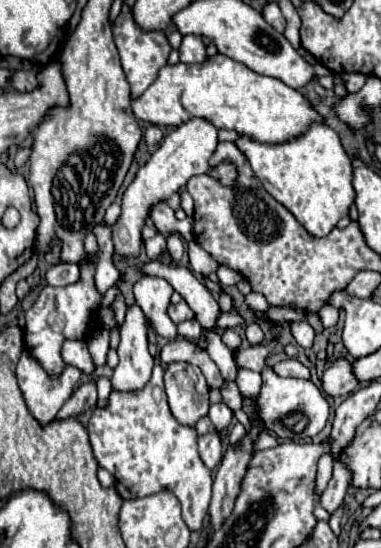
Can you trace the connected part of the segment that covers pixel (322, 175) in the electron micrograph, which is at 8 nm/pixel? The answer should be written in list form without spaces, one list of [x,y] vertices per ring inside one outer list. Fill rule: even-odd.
[[[311,123],[305,133],[285,143],[259,143],[251,137],[239,137],[235,145],[249,159],[253,173],[263,183],[265,191],[285,205],[311,235],[325,237],[337,221],[347,215],[355,199],[351,159],[343,149],[339,135],[325,123]]]

